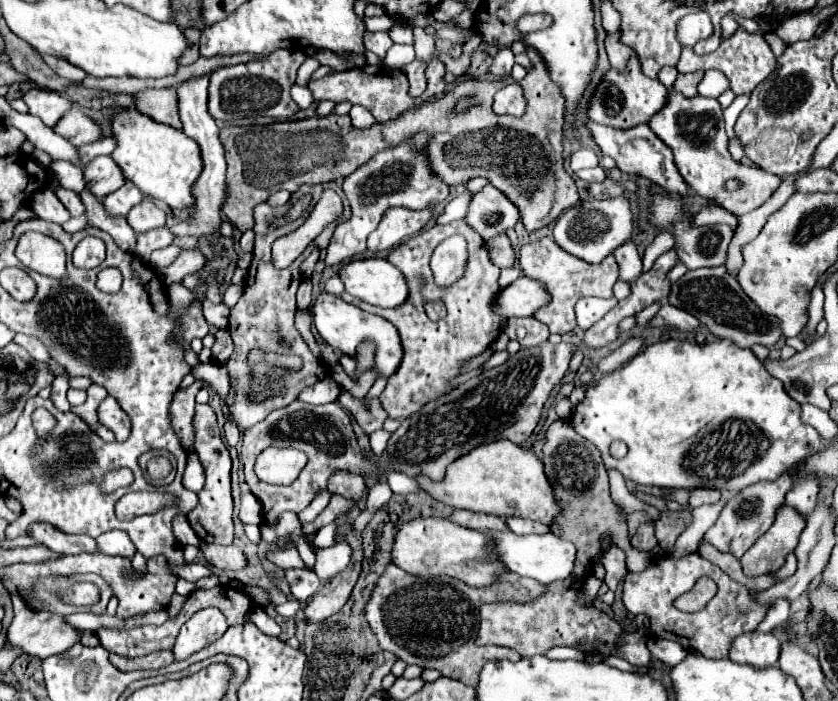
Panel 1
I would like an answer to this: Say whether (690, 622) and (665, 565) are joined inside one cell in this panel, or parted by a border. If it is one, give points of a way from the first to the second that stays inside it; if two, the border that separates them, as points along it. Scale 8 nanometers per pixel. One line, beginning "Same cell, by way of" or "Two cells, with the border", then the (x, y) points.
Same cell, by way of (665, 617)

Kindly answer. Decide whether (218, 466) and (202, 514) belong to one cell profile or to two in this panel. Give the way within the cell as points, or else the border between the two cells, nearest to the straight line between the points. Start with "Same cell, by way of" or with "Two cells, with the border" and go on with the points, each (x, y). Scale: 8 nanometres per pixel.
Same cell, by way of (214, 484), (220, 510)

